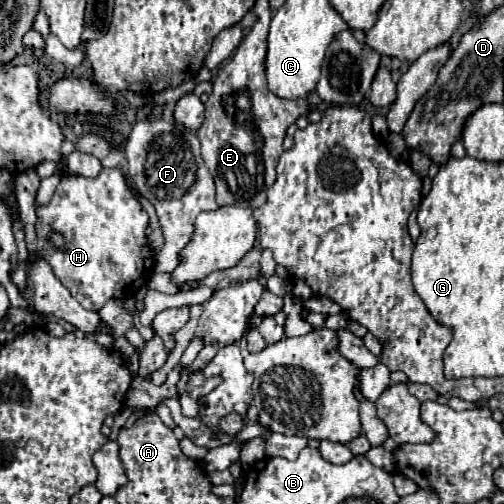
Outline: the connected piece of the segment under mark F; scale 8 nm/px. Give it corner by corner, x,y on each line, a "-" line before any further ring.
161,118
137,122
125,142
125,156
127,174
135,182
141,196
155,206
163,228
165,246
155,256
155,272
171,274
177,266
179,250
191,240
197,214
219,208
215,202
213,178
199,152
199,138
193,136
193,132
189,132
185,126
175,126
173,122
165,122

